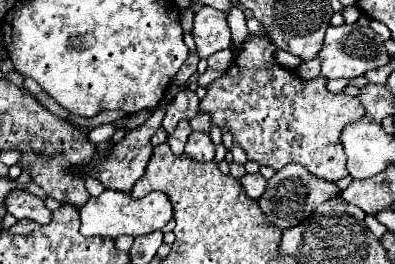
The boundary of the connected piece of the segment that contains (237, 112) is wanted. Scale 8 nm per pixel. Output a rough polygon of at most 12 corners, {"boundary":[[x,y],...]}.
{"boundary":[[248,34],[200,112],[248,160],[348,174],[340,132],[366,112]]}

